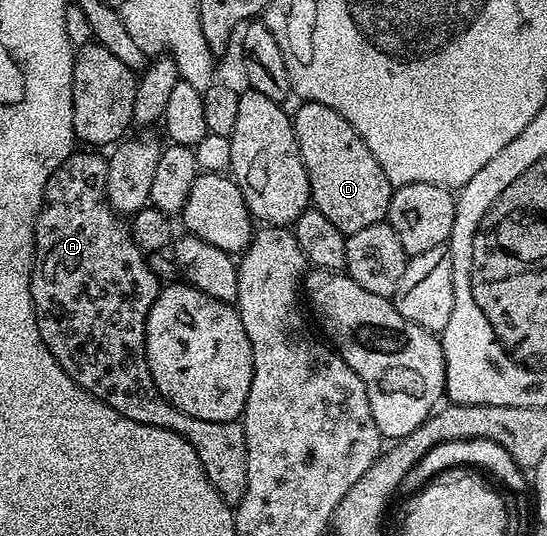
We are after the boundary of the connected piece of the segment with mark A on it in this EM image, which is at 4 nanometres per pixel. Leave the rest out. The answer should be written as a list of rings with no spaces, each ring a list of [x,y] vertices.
[[[81,152],[69,154],[64,160],[64,164],[60,164],[60,168],[56,168],[52,172],[52,176],[48,176],[48,184],[42,193],[42,206],[38,210],[37,218],[34,219],[34,265],[30,272],[30,291],[40,336],[44,340],[48,352],[52,352],[52,356],[60,364],[60,368],[64,368],[64,372],[68,372],[68,376],[72,376],[72,380],[76,380],[76,384],[80,384],[80,388],[92,392],[92,396],[96,396],[101,402],[108,404],[108,408],[116,408],[116,412],[120,412],[120,416],[128,416],[128,420],[136,420],[136,424],[148,424],[156,428],[171,430],[184,440],[188,440],[188,444],[192,444],[196,456],[200,456],[200,464],[204,464],[204,472],[208,476],[212,488],[216,488],[216,492],[220,492],[222,499],[233,508],[238,505],[240,500],[244,500],[244,488],[248,488],[248,452],[242,423],[238,420],[233,422],[196,420],[196,416],[188,416],[184,412],[180,412],[180,408],[173,406],[156,388],[156,380],[152,380],[152,372],[148,368],[146,359],[146,321],[148,312],[158,295],[160,281],[156,272],[152,272],[152,268],[147,262],[147,255],[133,240],[127,219],[115,212],[110,203],[106,201],[106,177],[108,176],[106,158],[98,155],[101,154],[98,152],[86,153],[90,154],[81,154]]]

